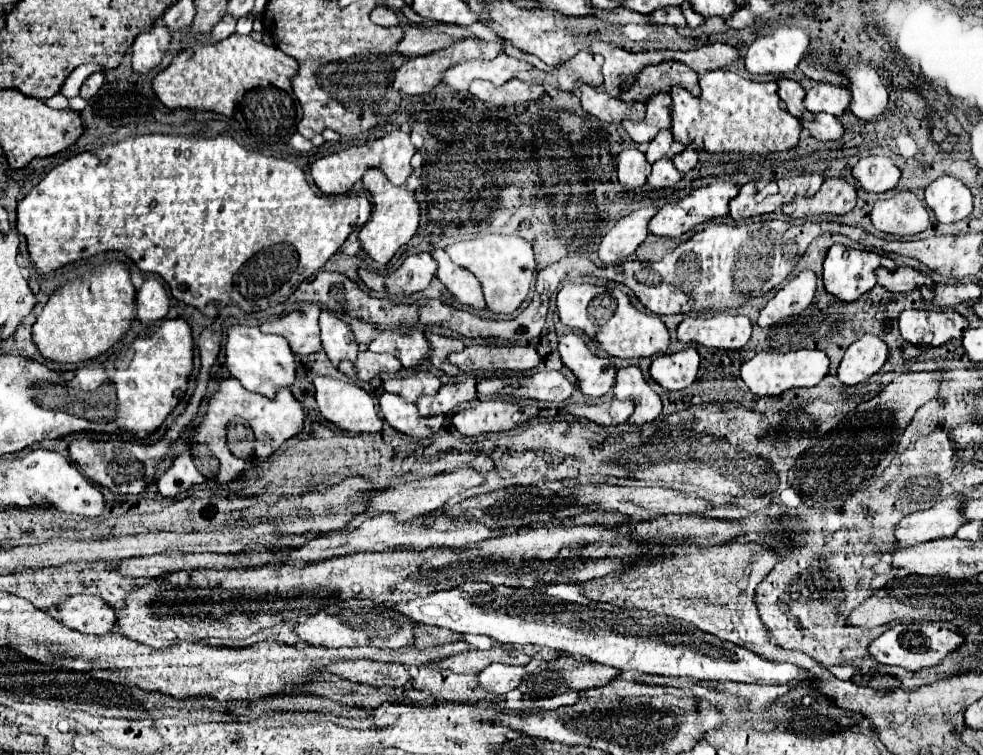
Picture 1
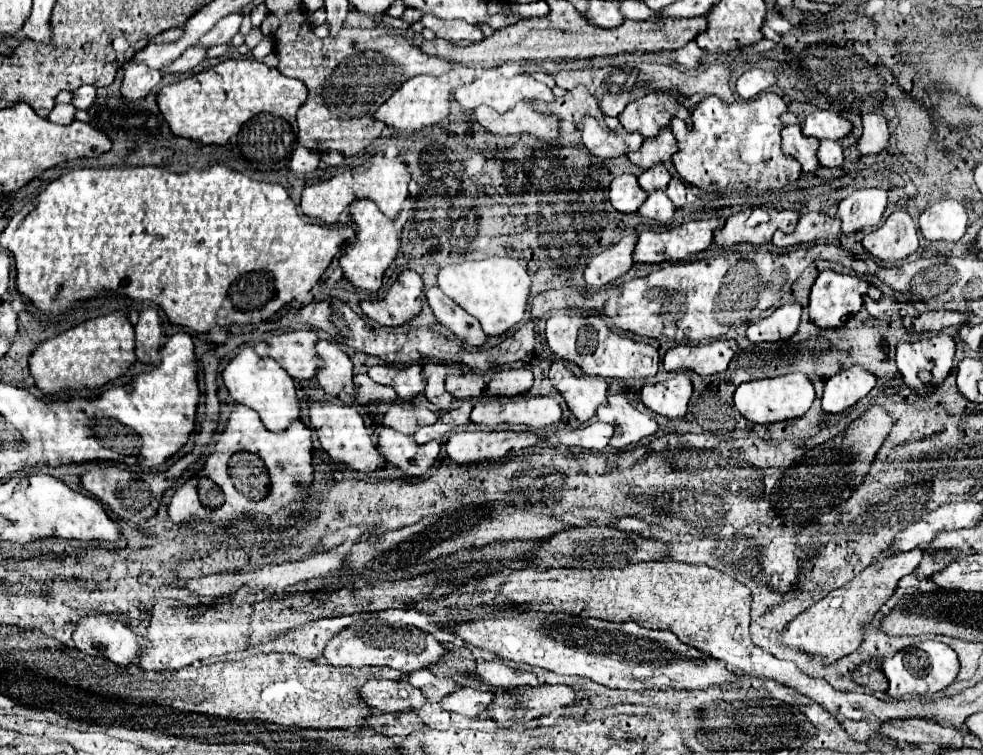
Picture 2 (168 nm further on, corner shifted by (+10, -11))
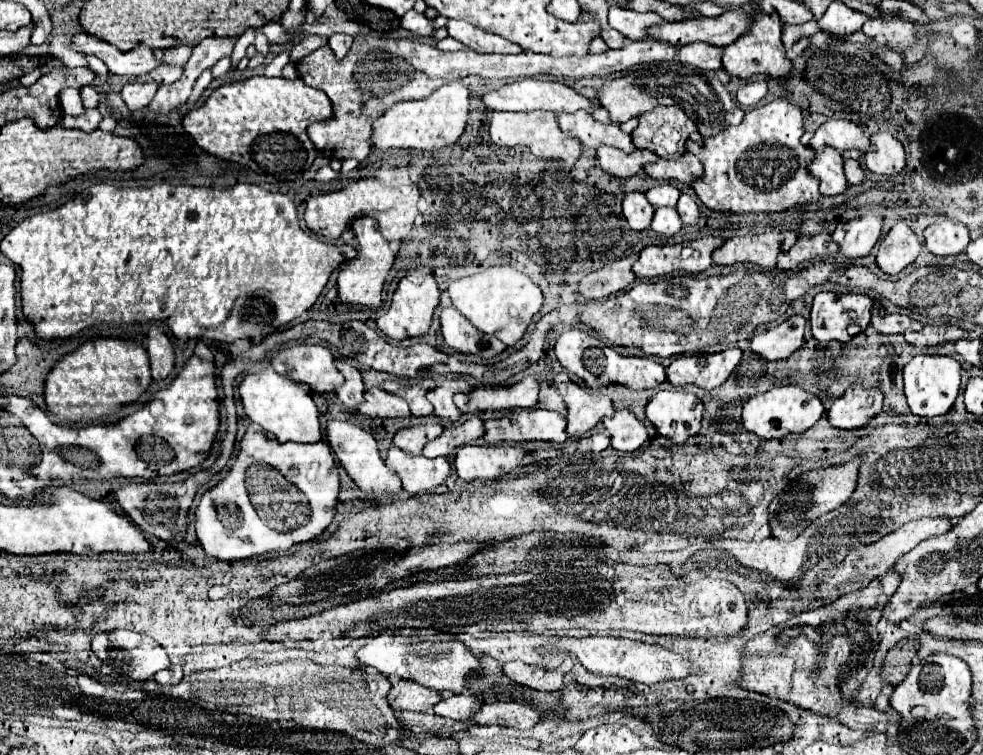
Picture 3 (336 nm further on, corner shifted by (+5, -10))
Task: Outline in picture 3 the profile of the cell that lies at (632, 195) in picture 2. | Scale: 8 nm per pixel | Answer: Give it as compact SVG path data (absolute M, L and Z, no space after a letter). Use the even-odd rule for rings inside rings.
M639 192L625 194L625 200L623 200L623 216L627 218L631 230L637 230L637 232L647 230L651 226L653 212L655 212L655 208L647 202L645 194L639 194Z

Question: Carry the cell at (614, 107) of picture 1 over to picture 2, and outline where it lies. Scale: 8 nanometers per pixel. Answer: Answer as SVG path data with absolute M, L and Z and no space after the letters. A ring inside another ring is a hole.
M586 115L582 119L582 141L584 145L590 149L592 155L596 157L618 157L622 153L628 153L630 149L638 149L644 141L644 137L640 133L626 133L624 129L604 129L600 127L600 123Z

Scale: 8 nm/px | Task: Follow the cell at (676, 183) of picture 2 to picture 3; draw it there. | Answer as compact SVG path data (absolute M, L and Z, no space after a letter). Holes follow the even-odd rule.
M681 194L679 204L677 204L677 212L679 212L681 222L683 222L685 226L693 226L693 224L697 224L697 220L699 220L697 202L695 202L695 198L691 198L689 194Z

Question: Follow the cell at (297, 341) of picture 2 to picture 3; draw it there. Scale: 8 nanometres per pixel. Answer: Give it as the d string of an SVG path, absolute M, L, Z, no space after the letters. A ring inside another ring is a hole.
M299 344L283 348L271 360L275 372L295 382L311 386L313 392L335 392L343 384L341 372L335 368L335 358L323 344Z

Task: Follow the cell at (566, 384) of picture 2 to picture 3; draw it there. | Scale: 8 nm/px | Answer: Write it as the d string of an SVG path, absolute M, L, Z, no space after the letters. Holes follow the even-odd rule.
M557 374L557 388L567 404L567 434L579 438L595 428L605 416L613 416L613 404L603 392L593 392L569 380L567 374Z

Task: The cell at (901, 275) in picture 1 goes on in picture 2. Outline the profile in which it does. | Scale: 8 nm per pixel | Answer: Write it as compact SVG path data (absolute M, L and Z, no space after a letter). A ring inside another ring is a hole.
M866 295L866 301L864 301L864 307L866 311L872 315L872 317L878 317L878 319L894 319L894 317L906 317L910 315L914 309L910 303L898 303L894 301L892 297L882 297L878 301L874 301L872 297Z

